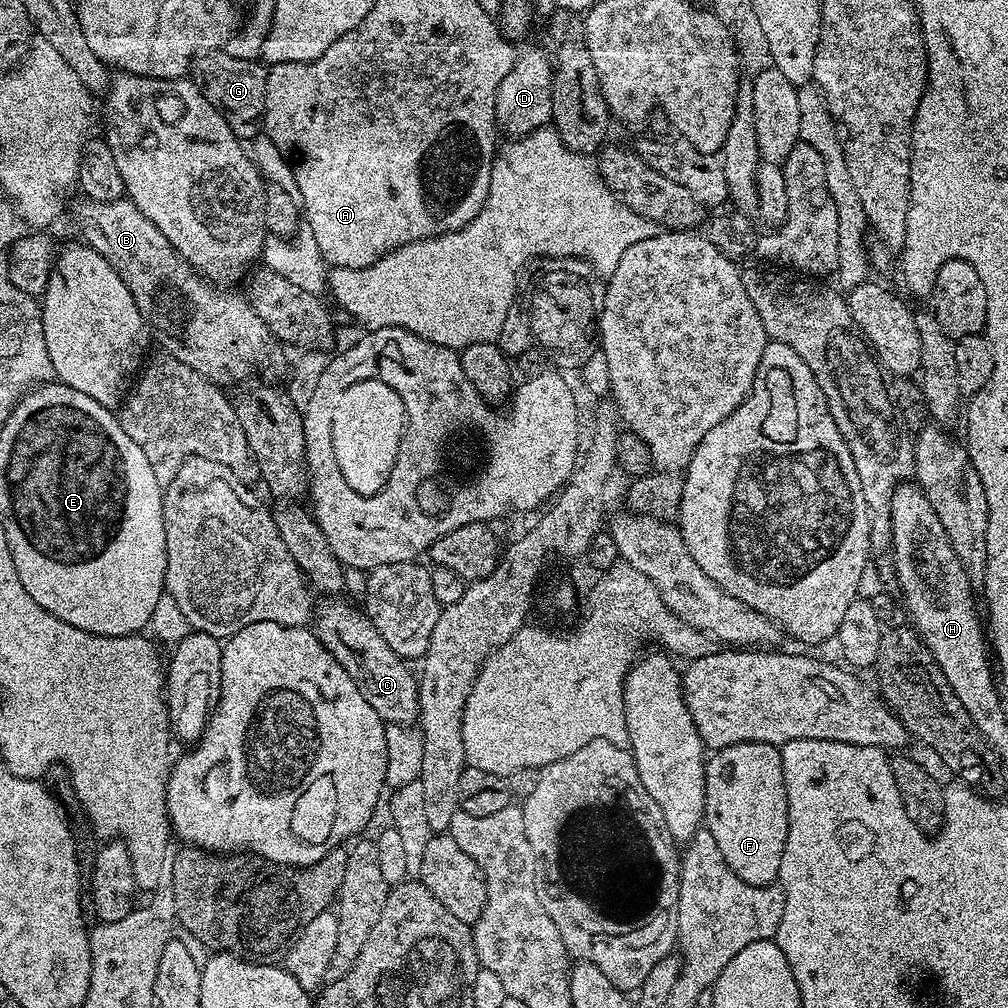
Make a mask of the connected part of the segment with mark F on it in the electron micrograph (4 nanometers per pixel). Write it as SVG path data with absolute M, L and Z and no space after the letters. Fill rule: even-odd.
M746 742L715 749L704 765L704 823L703 827L714 834L722 858L742 882L763 888L775 885L780 879L782 850L786 850L788 833L788 799L786 782L782 774L780 748L774 744Z

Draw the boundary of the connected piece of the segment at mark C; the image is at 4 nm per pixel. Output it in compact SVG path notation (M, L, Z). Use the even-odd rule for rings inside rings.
M344 598L329 600L332 600L329 604L324 604L321 608L319 605L318 615L314 620L315 631L323 642L324 649L348 671L350 678L358 686L358 690L362 690L362 698L366 698L366 702L370 702L370 706L374 706L374 714L378 714L378 718L382 718L385 725L415 725L420 715L420 686L417 673L413 669L411 672L407 668L409 665L406 660L386 644L386 639L382 638L382 635L379 634L365 613L355 603Z

